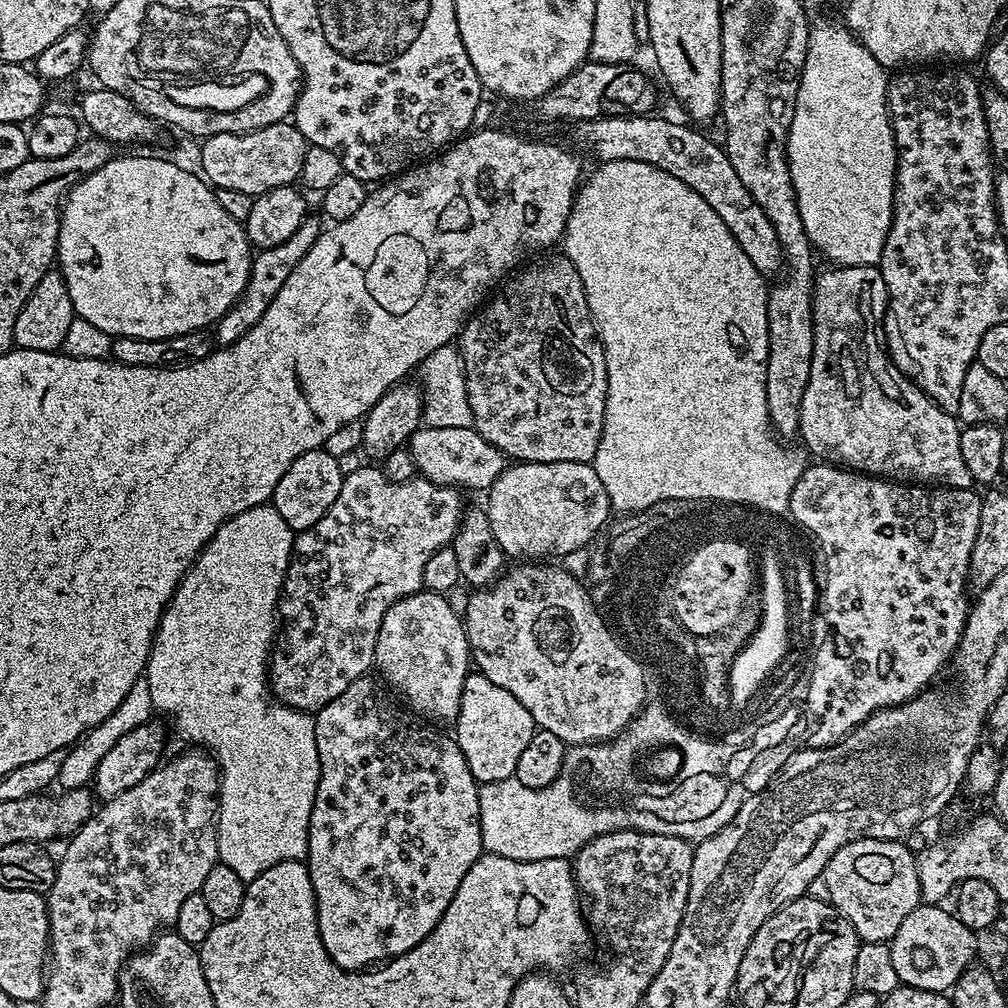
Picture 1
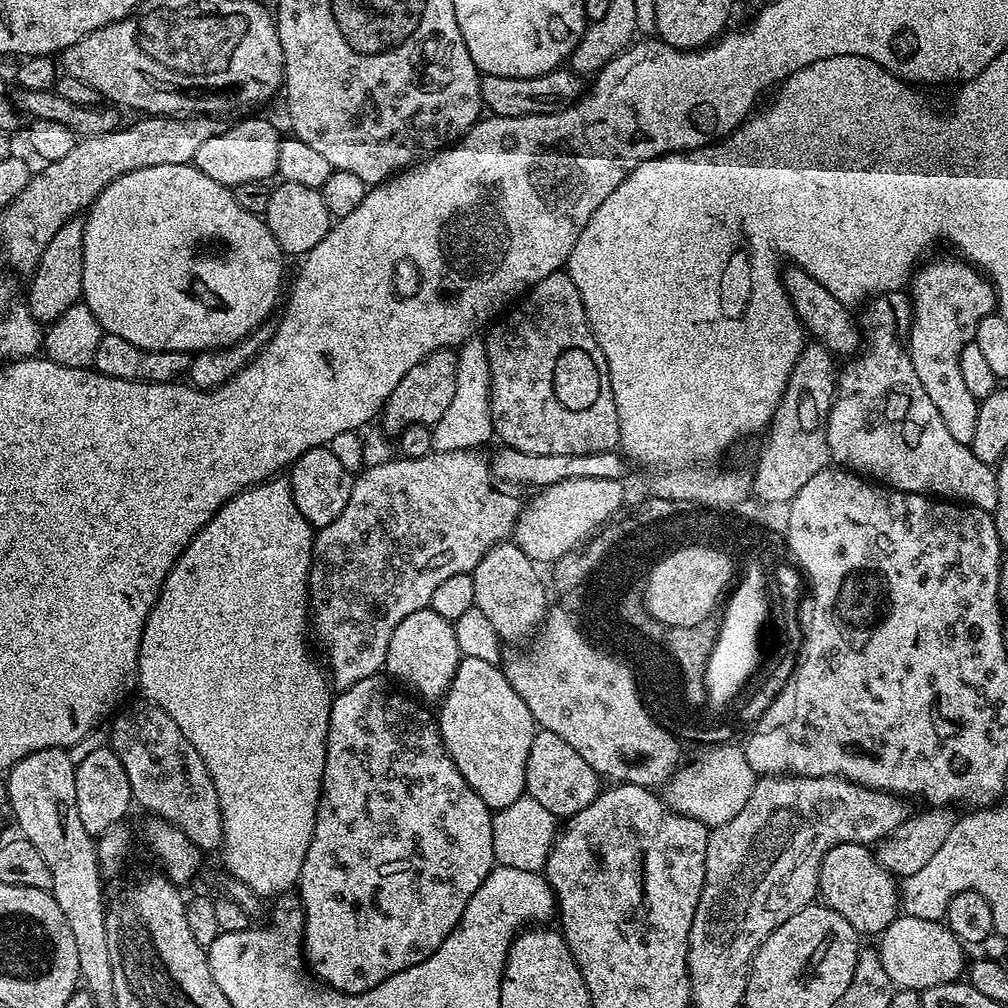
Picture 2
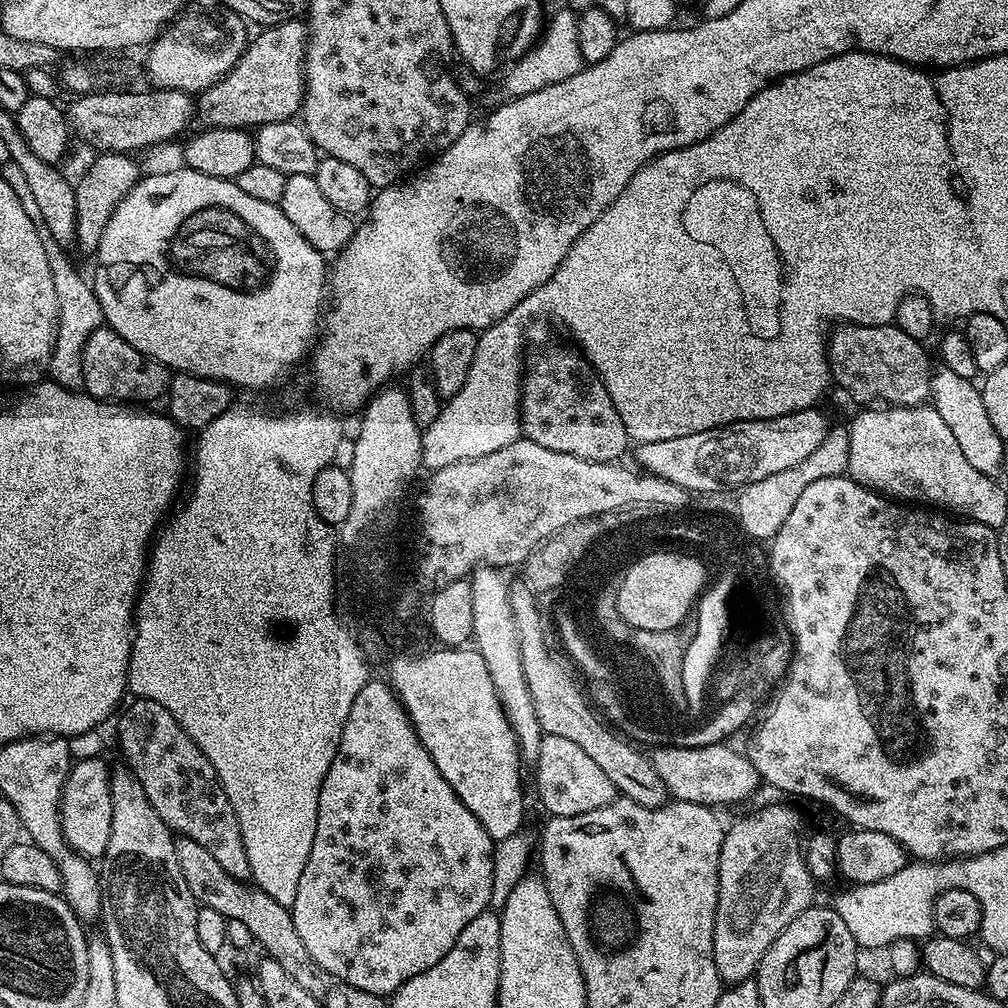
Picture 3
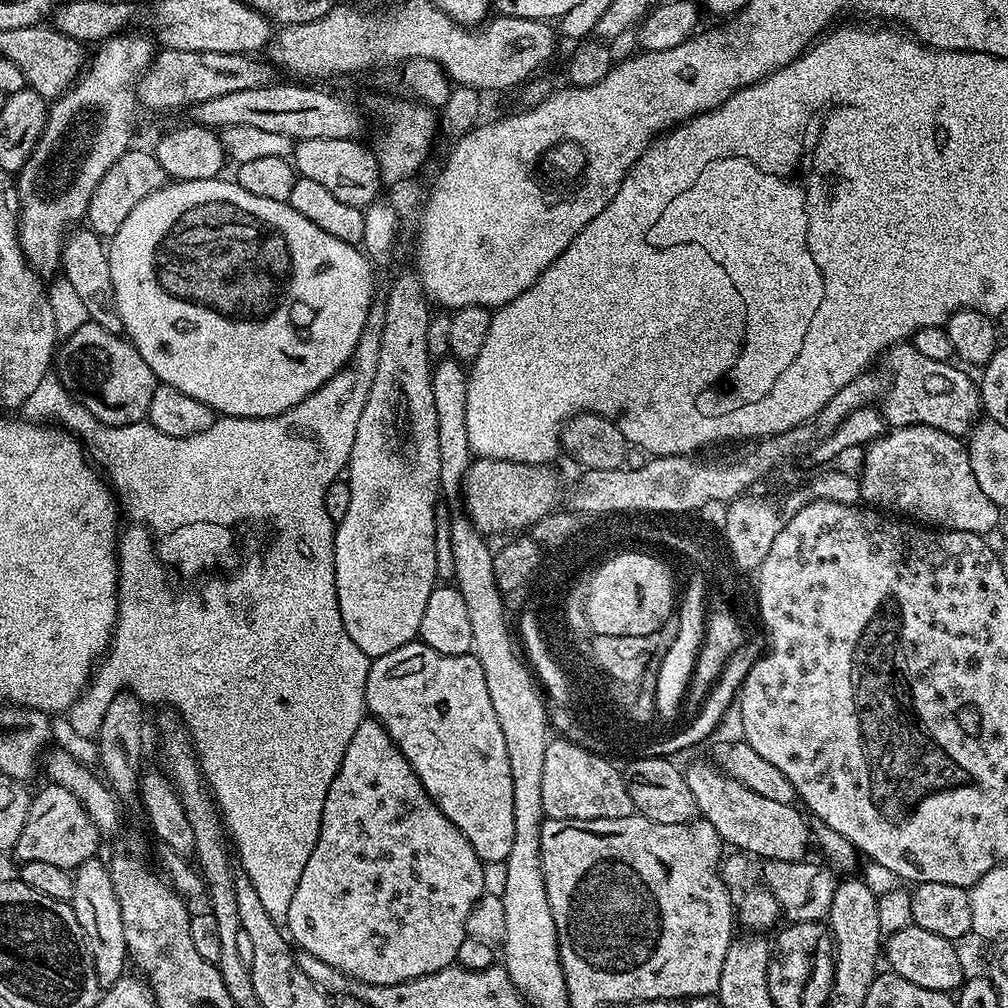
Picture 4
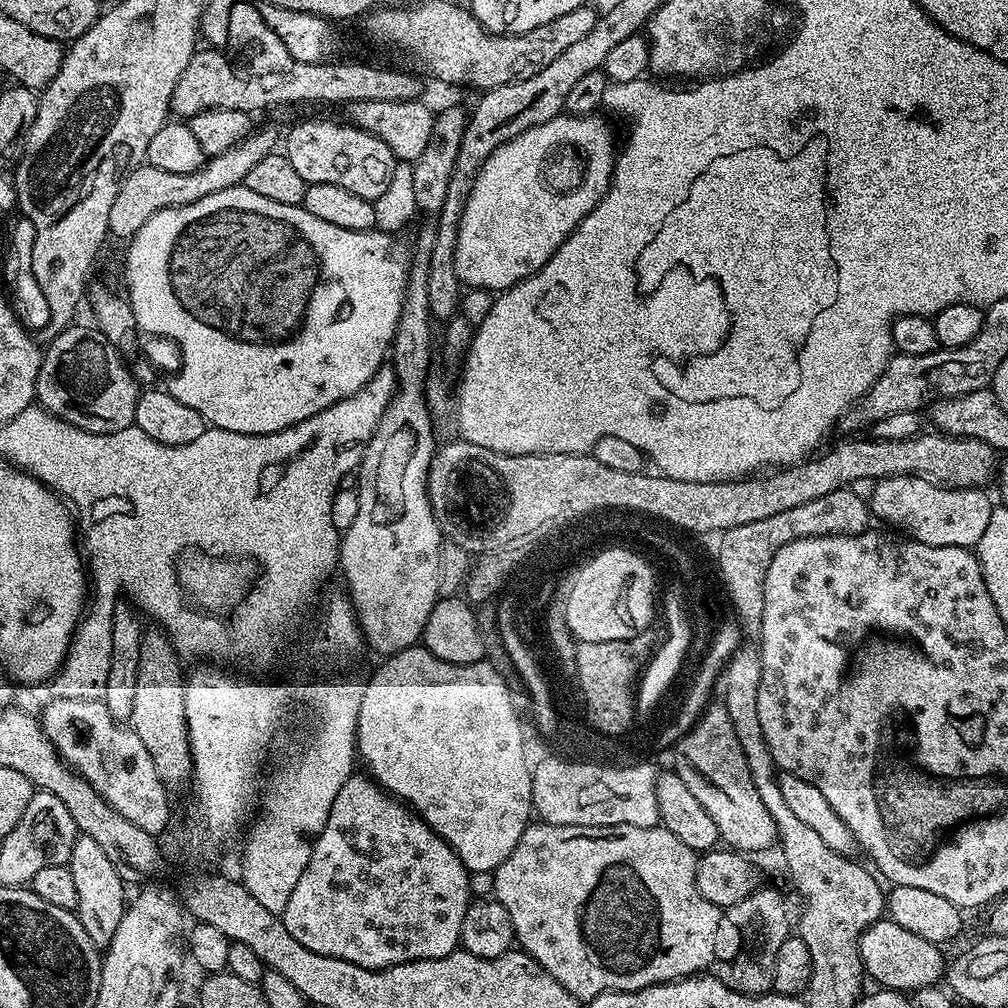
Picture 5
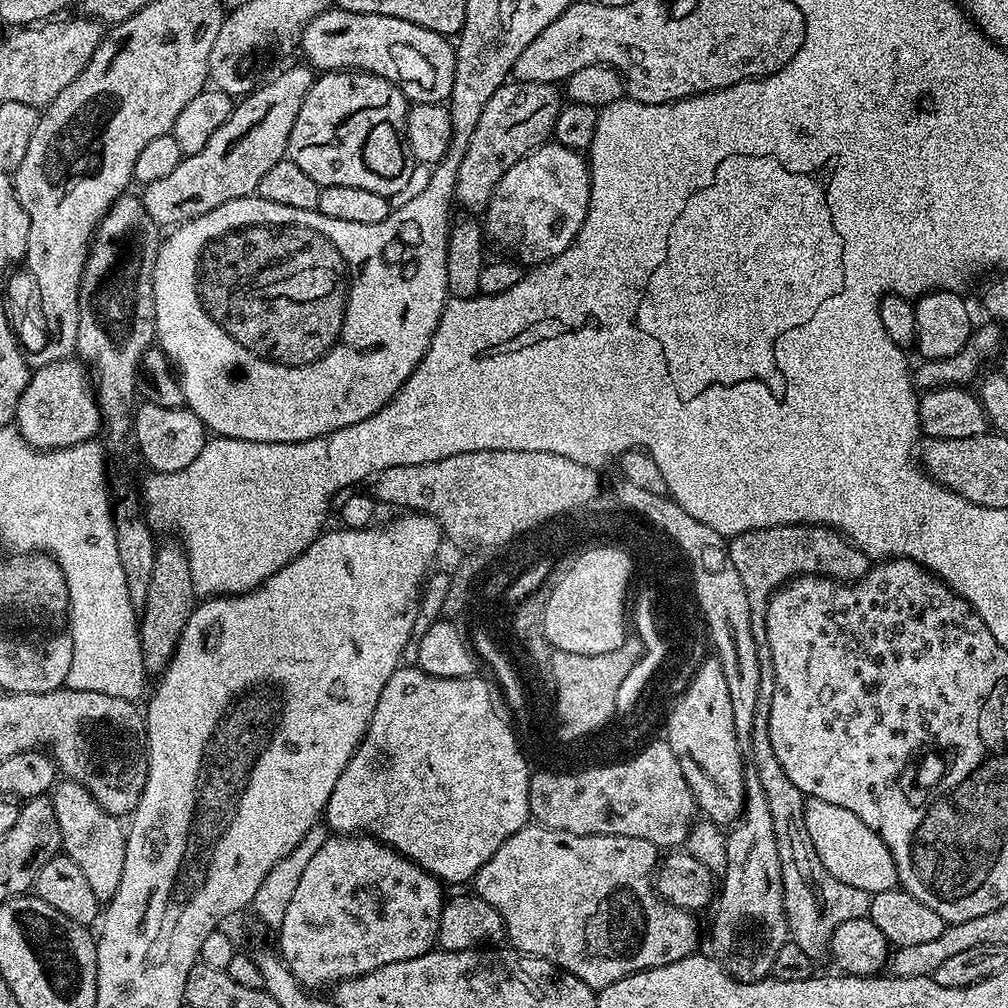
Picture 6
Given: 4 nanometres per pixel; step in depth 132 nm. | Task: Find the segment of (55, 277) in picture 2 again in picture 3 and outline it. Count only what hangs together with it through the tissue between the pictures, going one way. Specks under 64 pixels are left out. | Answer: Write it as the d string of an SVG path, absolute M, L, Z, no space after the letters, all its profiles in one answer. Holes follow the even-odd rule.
M106 152L95 157L97 160L80 176L80 181L75 181L76 189L76 234L74 237L75 247L80 247L88 254L95 253L102 230L106 230L106 222L114 214L118 202L142 178L142 171L135 164L133 157L126 152Z

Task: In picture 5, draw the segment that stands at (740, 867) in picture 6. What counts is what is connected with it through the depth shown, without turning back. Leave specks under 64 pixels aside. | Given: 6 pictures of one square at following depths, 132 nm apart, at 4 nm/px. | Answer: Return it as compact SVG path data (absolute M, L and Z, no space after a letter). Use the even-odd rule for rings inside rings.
M761 886L742 902L727 909L726 920L736 927L736 932L740 935L740 949L722 971L723 979L737 992L745 992L748 996L762 996L773 991L778 950L782 950L782 942L786 942L790 935L788 908L784 905L783 894L776 888Z

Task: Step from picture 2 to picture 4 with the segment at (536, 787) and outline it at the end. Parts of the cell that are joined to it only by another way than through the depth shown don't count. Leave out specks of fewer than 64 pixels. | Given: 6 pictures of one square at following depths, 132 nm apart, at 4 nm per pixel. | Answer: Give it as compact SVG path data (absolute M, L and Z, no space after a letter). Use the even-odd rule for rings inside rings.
M565 738L549 739L546 759L542 766L542 810L550 820L593 820L594 818L626 818L633 815L630 790L624 781L623 771L615 768L607 755L574 744Z

